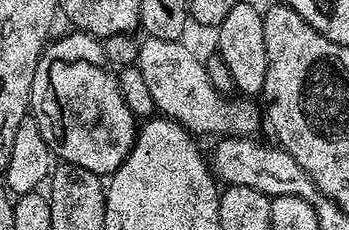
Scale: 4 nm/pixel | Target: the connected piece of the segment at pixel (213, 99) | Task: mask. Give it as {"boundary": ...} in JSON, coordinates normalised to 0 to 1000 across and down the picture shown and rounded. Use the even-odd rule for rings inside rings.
{"boundary":[[[430,165],[413,170],[395,196],[398,248],[393,287],[404,304],[404,322],[413,330],[427,391],[438,404],[438,443],[447,474],[476,517],[507,526],[521,557],[536,561],[550,583],[573,583],[570,574],[628,574],[625,583],[636,583],[639,591],[708,600],[722,583],[739,578],[731,570],[742,557],[742,522],[748,539],[745,457],[719,426],[662,435],[673,426],[653,426],[642,404],[619,391],[610,357],[599,357],[599,322],[593,317],[585,265],[579,257],[567,261],[530,196],[533,187],[510,174],[436,174]]]}

